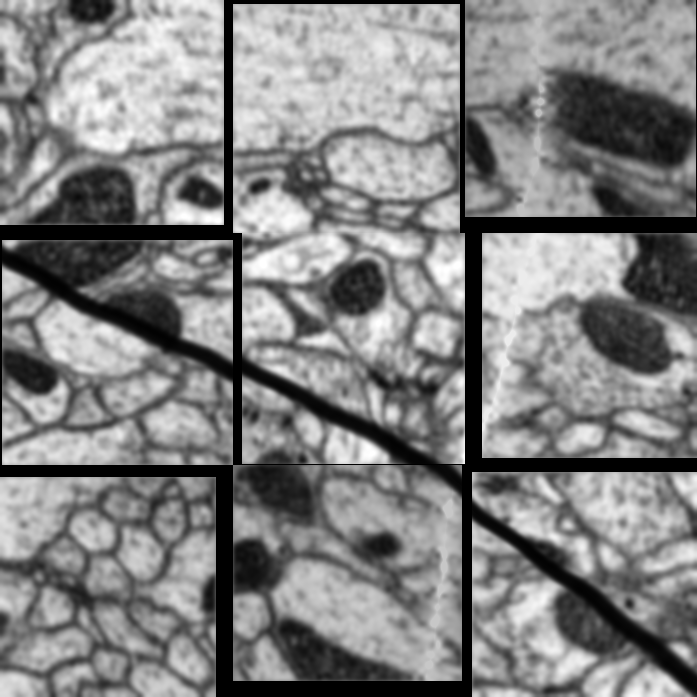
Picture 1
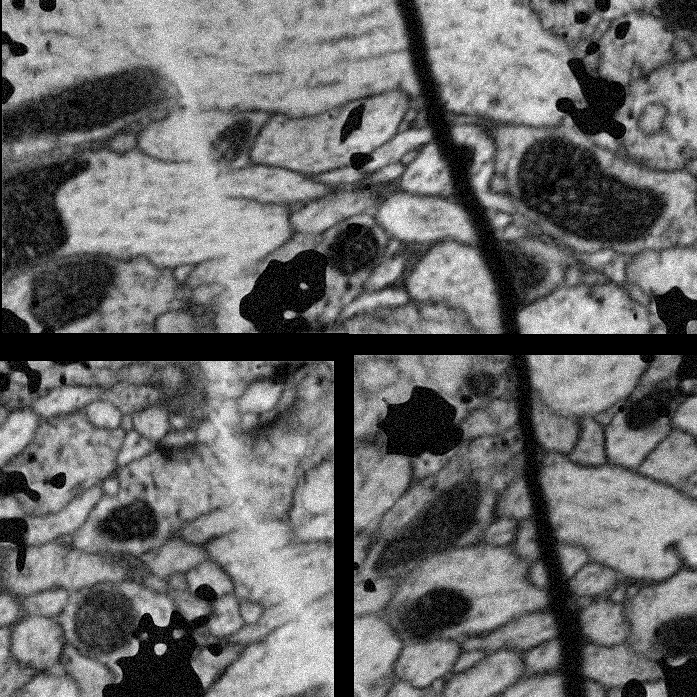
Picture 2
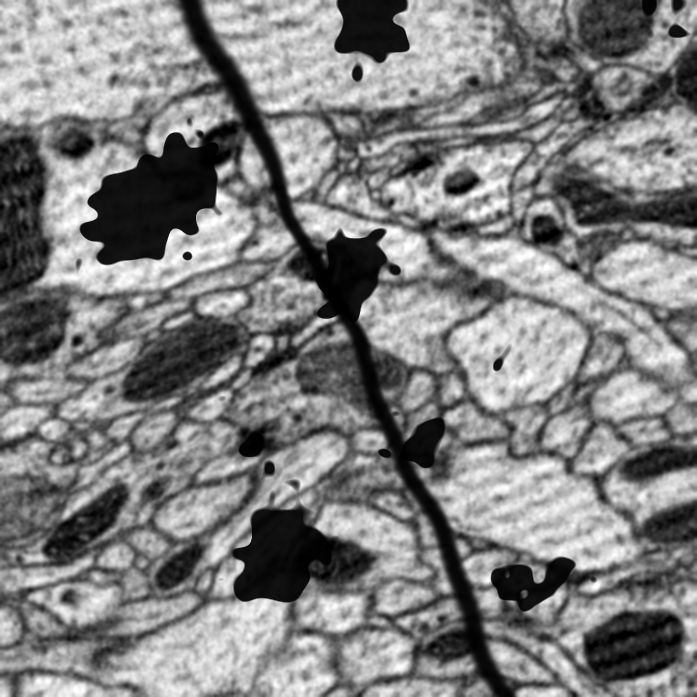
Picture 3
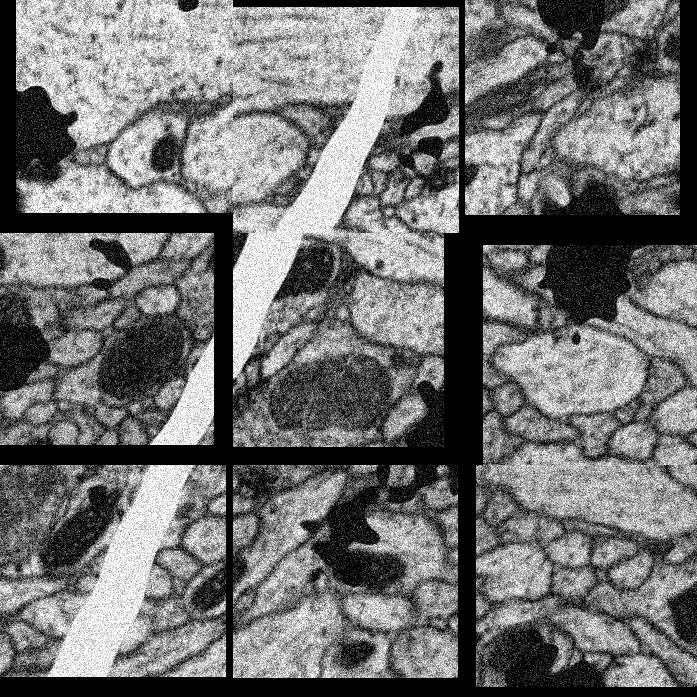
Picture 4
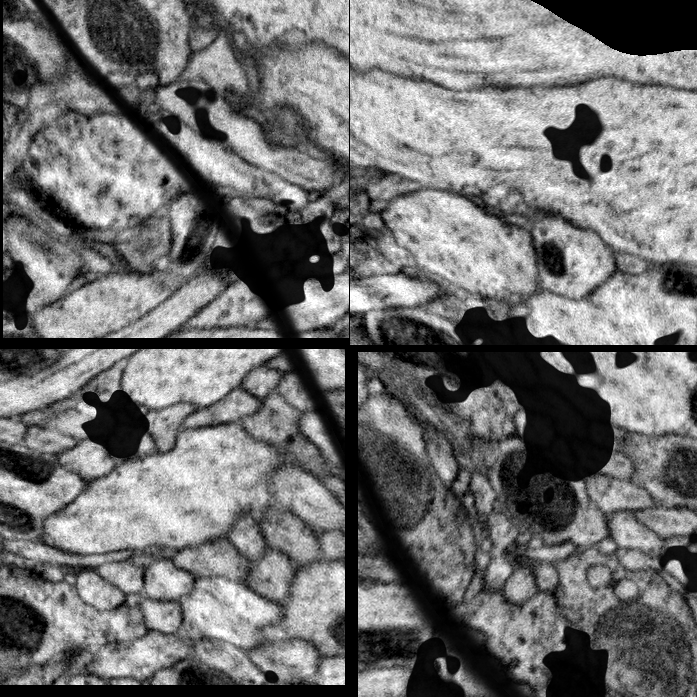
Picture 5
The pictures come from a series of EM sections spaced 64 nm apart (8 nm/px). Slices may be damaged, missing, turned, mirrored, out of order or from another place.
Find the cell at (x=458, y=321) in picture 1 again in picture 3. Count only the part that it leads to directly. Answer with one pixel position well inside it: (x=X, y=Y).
(x=222, y=305)

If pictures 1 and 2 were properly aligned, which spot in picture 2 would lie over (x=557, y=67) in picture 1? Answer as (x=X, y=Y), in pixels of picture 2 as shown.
(x=122, y=67)

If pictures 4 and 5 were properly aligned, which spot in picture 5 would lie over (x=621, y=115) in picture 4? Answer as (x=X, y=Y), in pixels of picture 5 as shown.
(x=127, y=146)

